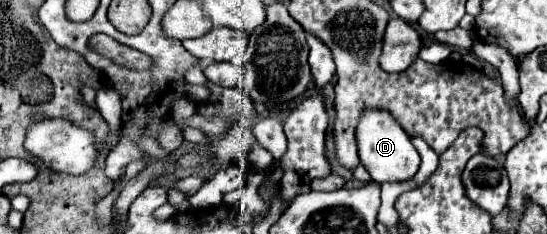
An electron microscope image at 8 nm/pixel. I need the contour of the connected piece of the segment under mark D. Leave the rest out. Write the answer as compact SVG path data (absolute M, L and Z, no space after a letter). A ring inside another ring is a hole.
M365 110L361 116L361 122L357 126L357 146L359 146L359 158L361 164L371 174L371 180L383 184L383 182L405 182L411 180L421 164L421 158L411 144L405 130L395 122L395 118L389 112L383 110Z

